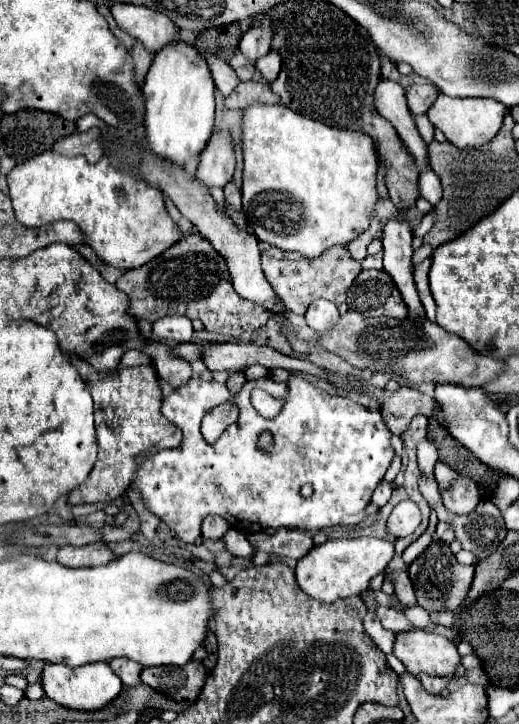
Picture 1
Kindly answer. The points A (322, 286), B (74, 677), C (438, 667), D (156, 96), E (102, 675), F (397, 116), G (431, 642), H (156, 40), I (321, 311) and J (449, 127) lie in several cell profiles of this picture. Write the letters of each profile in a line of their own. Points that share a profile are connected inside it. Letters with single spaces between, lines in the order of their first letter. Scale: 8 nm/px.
A
B E
C G
D
F
H
I
J

